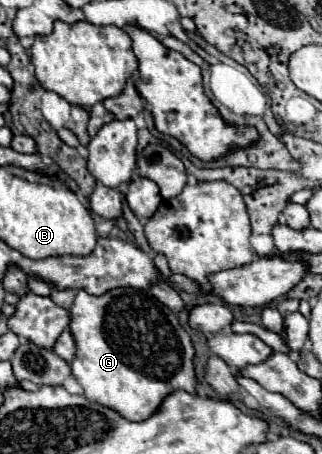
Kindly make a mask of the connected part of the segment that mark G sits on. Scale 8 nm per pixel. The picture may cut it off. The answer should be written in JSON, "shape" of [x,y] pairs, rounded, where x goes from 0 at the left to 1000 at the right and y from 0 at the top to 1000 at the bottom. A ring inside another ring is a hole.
{"shape":[[[410,632],[342,637],[323,650],[242,641],[230,672],[217,676],[217,729],[236,751],[236,782],[217,800],[224,826],[261,852],[267,874],[329,896],[354,896],[373,914],[391,914],[391,923],[441,927],[466,919],[503,879],[547,857],[609,866],[609,826],[596,800],[602,764],[590,738],[559,716],[547,689],[460,641],[429,641]]]}

